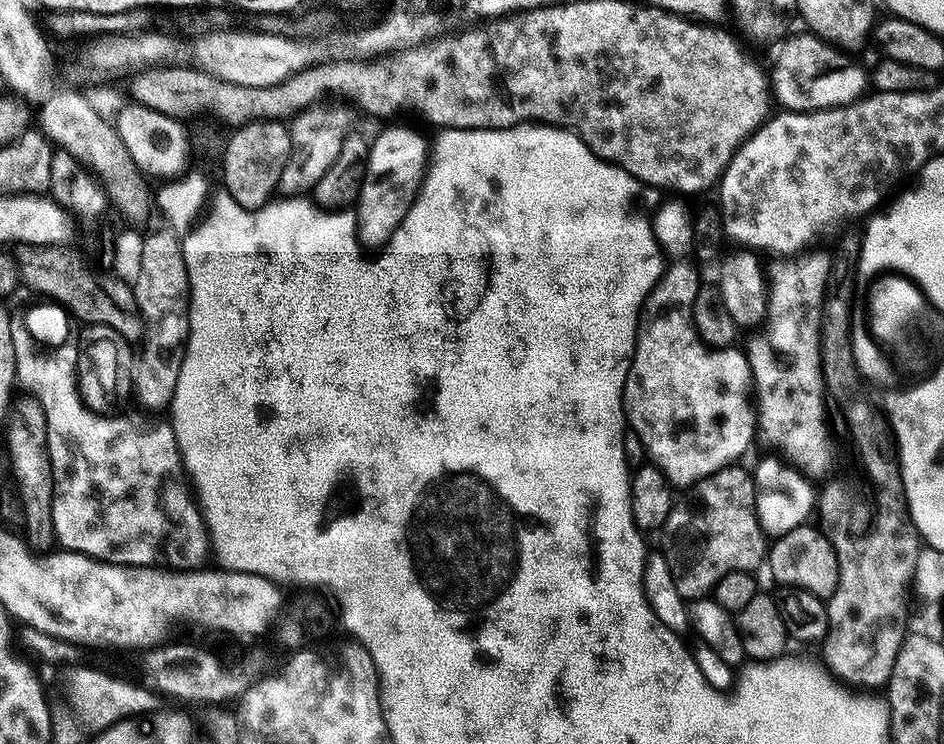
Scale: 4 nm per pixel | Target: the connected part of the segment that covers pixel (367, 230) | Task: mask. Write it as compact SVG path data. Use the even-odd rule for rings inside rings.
M392 124L370 140L366 178L360 187L354 205L356 227L361 245L383 246L392 232L406 218L410 206L416 201L420 187L424 185L424 173L430 163L430 140L416 128L404 124Z

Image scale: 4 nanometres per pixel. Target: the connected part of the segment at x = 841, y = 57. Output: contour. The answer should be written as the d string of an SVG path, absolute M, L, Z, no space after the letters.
M814 34L796 36L793 40L785 39L780 53L776 56L772 68L770 64L770 88L774 93L774 100L780 103L781 109L790 112L821 112L827 108L842 108L854 104L869 91L870 72L862 65L855 64L851 55L845 54L841 49L825 42Z

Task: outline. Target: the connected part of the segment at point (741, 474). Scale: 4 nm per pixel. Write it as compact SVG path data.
M741 466L723 468L710 478L702 478L702 482L693 484L683 493L684 496L675 501L666 518L662 533L664 545L662 551L670 566L670 574L674 574L674 586L678 586L678 594L689 602L707 597L716 584L731 572L755 573L756 567L765 563L770 547L769 537L760 525L756 513L756 481L753 473Z

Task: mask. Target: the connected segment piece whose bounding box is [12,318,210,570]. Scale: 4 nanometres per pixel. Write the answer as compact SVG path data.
M13 319L12 329L16 332L16 347L14 347L14 362L16 363L16 382L22 389L25 388L34 399L40 403L44 411L44 424L42 431L44 444L48 452L50 470L53 472L53 500L52 516L53 530L56 535L55 543L65 552L77 552L82 556L88 556L91 560L100 560L106 564L119 564L125 568L151 568L159 566L164 570L200 570L210 558L210 541L208 539L208 526L204 523L204 514L193 489L190 487L188 473L184 471L184 460L180 457L178 442L174 438L174 430L167 419L155 420L155 415L142 414L146 416L124 416L128 414L101 414L91 412L84 405L84 399L80 397L80 387L76 385L76 350L77 345L67 342L56 348L45 350L32 340L27 332L23 319Z

